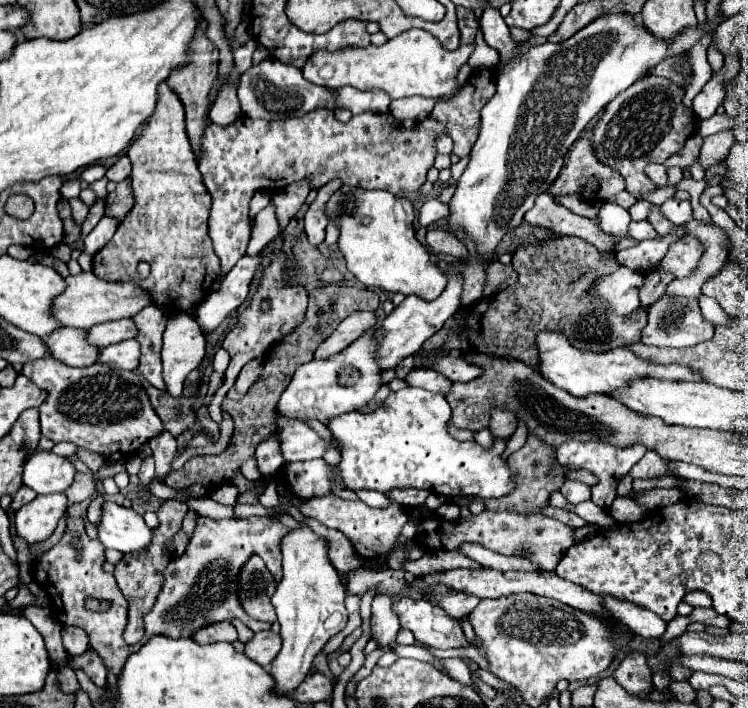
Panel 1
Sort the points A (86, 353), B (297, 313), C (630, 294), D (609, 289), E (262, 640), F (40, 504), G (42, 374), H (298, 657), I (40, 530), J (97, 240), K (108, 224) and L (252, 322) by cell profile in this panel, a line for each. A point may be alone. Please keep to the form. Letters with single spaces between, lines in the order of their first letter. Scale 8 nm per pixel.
A
B L
C D
E
F I
G
H
J K

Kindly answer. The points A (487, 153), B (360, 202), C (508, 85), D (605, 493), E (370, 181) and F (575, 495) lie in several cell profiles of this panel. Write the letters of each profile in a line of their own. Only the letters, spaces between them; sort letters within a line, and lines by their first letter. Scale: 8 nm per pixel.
A C
B
D
E
F

